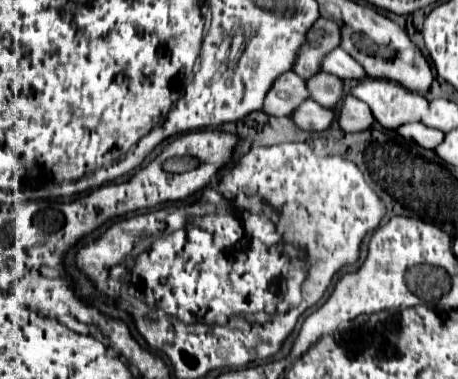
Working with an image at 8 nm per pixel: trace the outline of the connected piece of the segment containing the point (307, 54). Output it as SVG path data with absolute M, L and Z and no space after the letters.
M319 17L309 27L309 31L305 35L305 43L301 45L291 69L299 77L307 79L315 71L321 71L319 63L321 63L323 55L329 53L335 47L339 47L339 27L333 25L333 21L327 21L327 19Z

